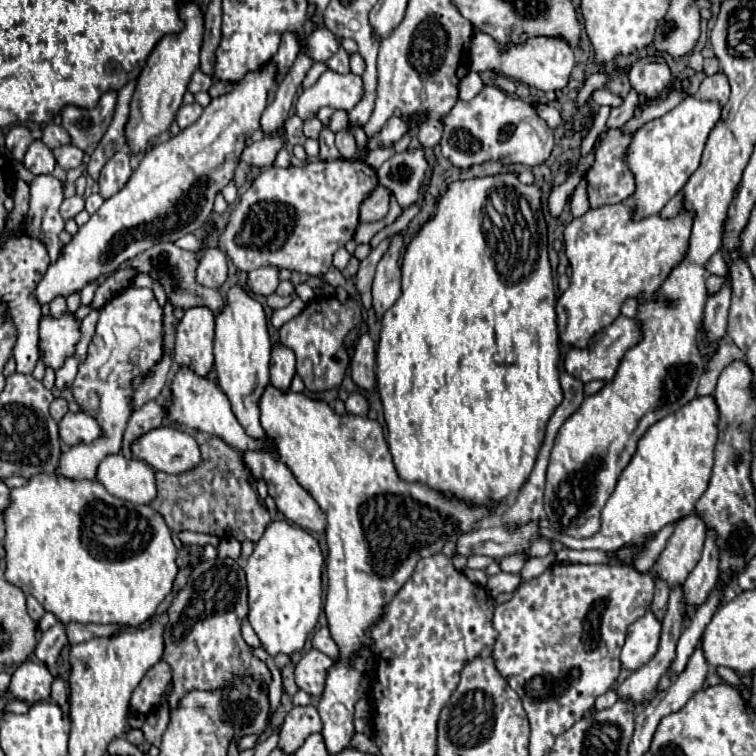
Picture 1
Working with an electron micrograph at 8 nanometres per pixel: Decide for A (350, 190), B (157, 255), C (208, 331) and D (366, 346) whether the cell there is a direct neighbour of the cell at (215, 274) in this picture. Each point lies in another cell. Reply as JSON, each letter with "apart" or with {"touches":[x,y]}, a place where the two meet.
{"A":{"touches":[224,252]},"B":{"touches":[198,282]},"C":"apart","D":"apart"}

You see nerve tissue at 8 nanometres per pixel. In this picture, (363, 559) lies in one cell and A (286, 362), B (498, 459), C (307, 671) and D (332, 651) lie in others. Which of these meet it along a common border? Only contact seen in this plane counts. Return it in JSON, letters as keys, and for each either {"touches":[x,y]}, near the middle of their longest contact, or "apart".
{"A":{"touches":[278,387]},"B":{"touches":[431,486]},"C":{"touches":[326,677]},"D":{"touches":[335,641]}}

